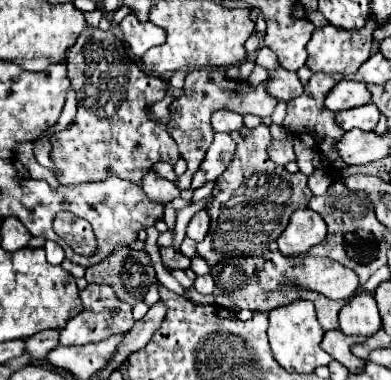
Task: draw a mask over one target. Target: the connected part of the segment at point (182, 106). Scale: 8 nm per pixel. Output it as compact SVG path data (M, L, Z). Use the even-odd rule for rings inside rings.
M199 68L199 70L191 70L187 72L187 78L185 78L185 94L179 96L171 106L171 114L173 118L167 122L167 132L169 136L177 142L179 146L179 154L181 158L185 158L187 162L187 172L183 176L177 178L177 186L181 190L187 190L191 186L191 178L193 174L197 172L201 160L205 158L205 152L209 148L209 144L213 142L213 128L209 124L209 116L215 112L215 110L221 110L221 108L227 108L241 114L252 114L259 116L260 118L270 117L277 106L277 100L273 100L273 96L269 96L265 92L265 84L259 84L259 86L251 86L247 82L229 82L223 78L223 72L217 68L217 72L213 72L213 68Z

